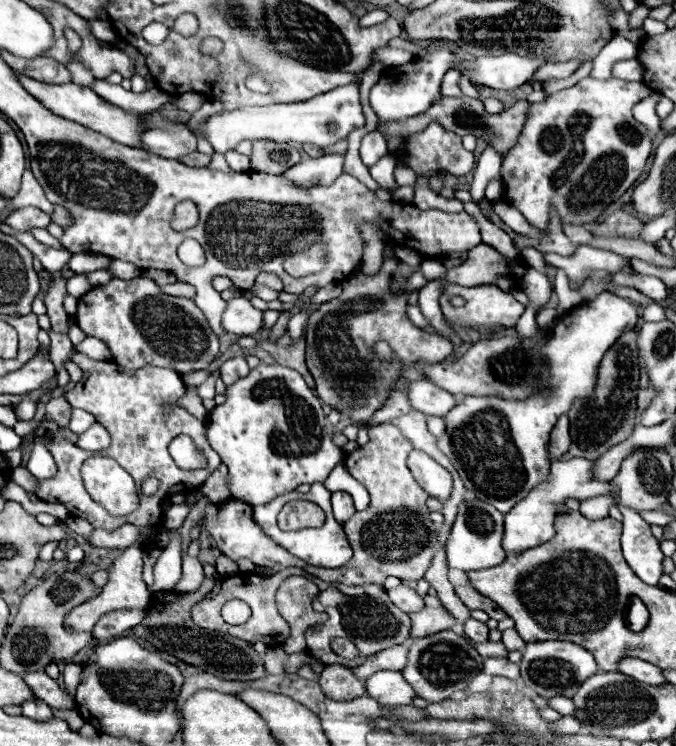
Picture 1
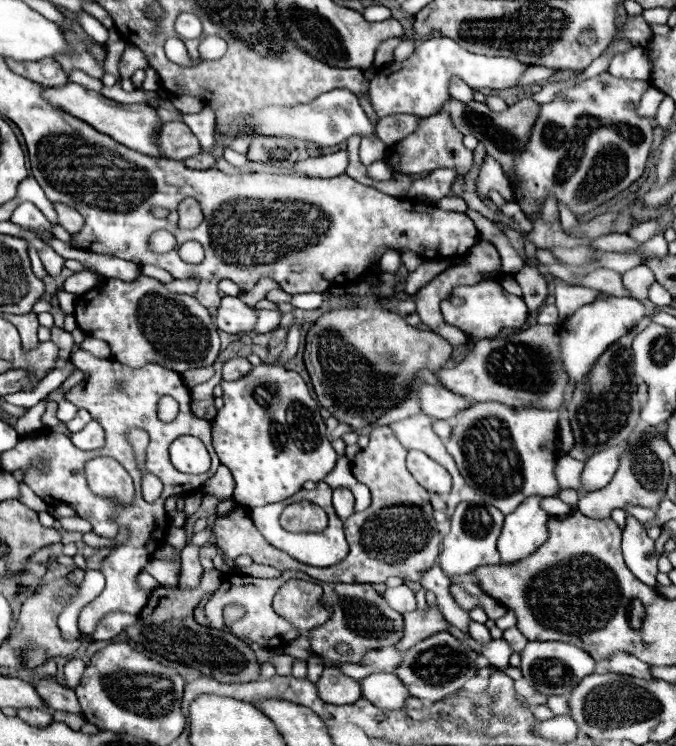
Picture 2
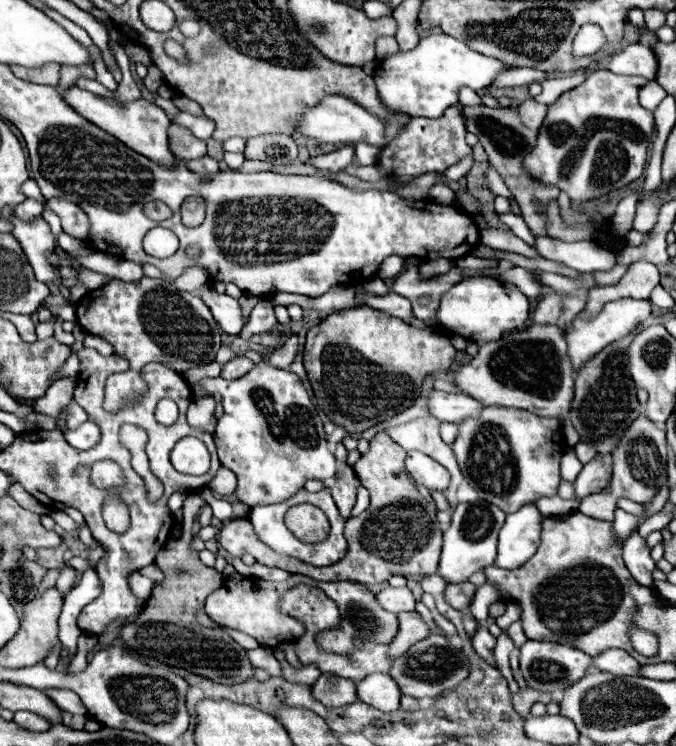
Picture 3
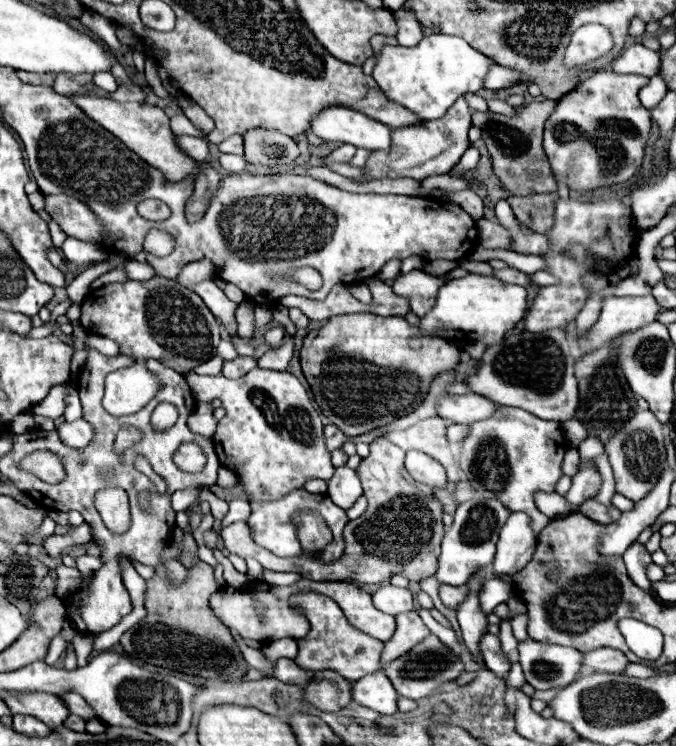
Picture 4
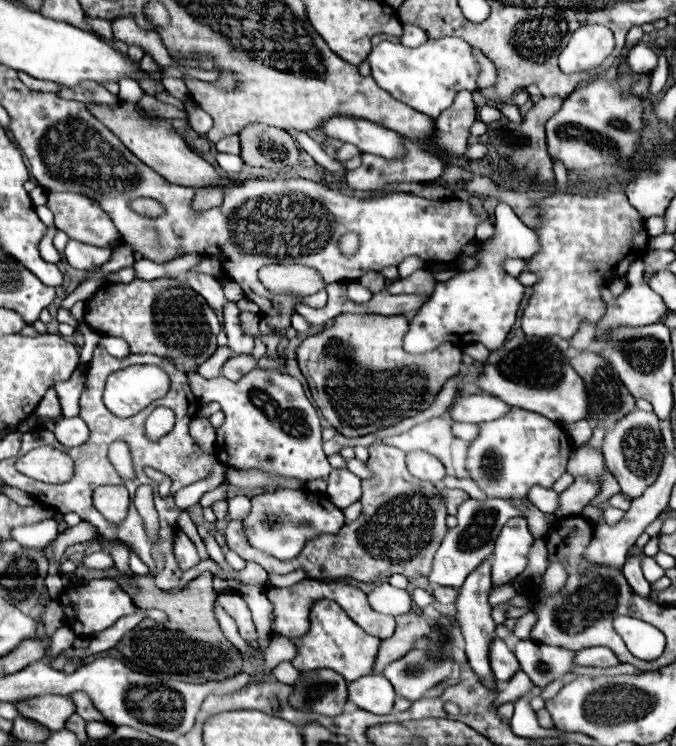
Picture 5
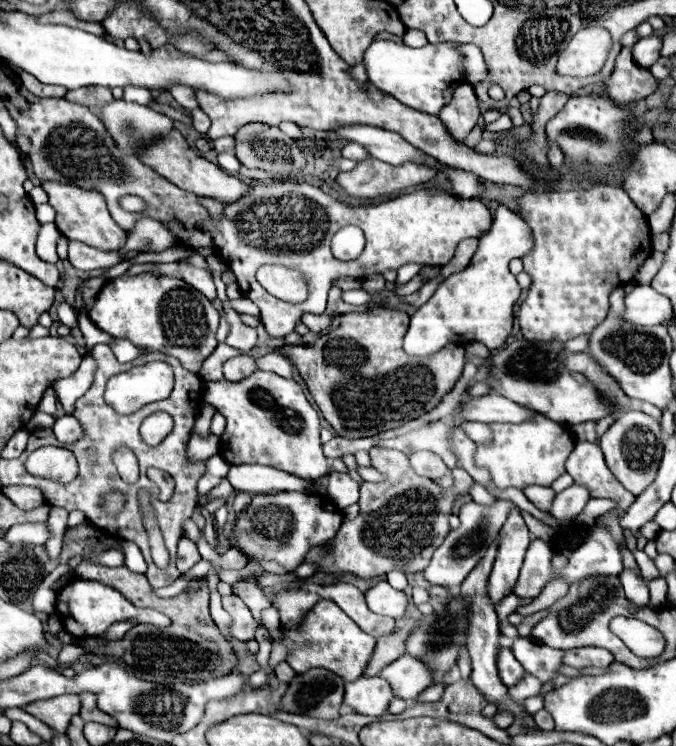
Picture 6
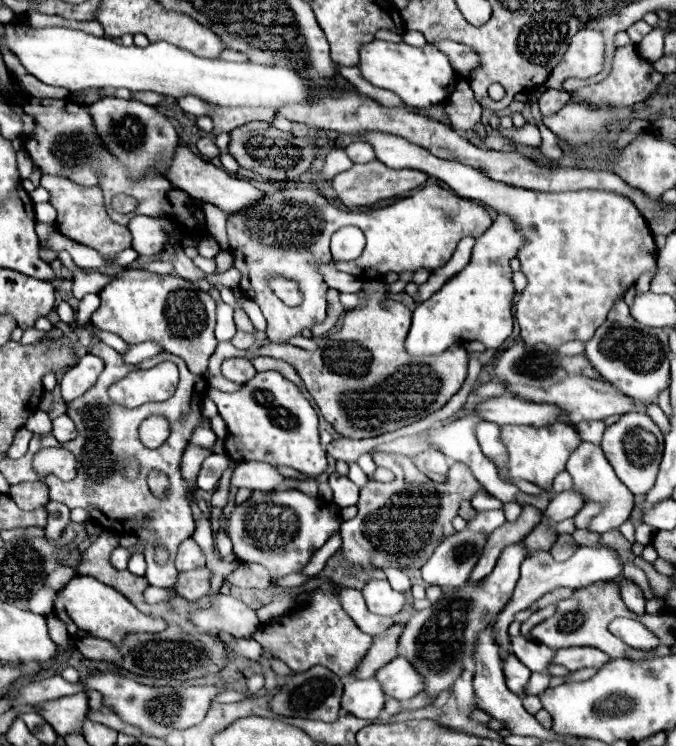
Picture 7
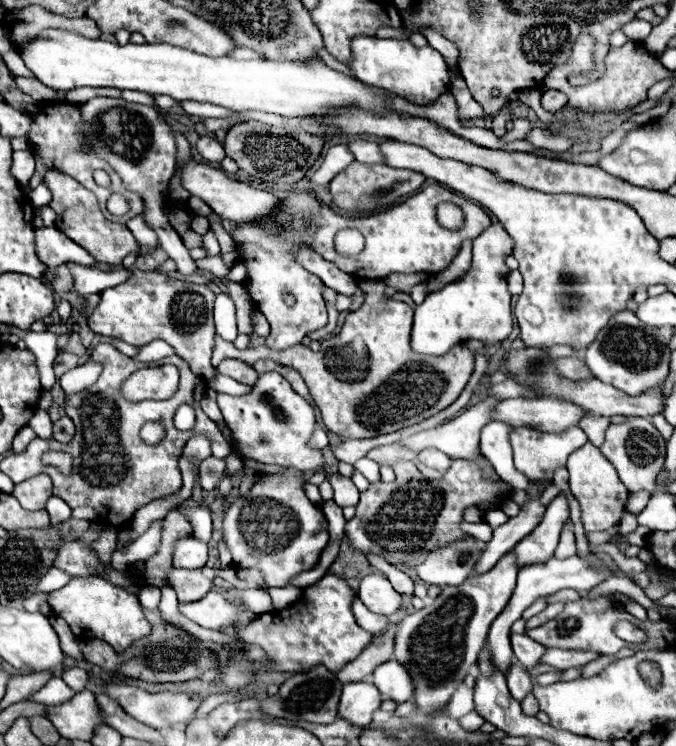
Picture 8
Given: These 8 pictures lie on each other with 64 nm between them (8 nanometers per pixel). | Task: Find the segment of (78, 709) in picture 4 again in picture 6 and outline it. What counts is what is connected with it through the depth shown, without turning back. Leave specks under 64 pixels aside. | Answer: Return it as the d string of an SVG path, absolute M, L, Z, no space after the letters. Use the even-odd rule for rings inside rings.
M86 692L86 694L80 694L82 698L82 720L84 722L100 722L100 724L106 724L106 726L112 726L112 728L118 728L118 722L114 718L110 718L106 712L100 712L98 706L96 706L96 696L92 692Z

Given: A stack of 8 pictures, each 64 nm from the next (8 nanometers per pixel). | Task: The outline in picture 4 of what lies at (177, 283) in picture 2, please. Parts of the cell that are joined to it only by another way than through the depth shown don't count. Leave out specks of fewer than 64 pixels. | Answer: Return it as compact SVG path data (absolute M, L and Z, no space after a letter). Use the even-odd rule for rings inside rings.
M200 260L200 262L186 264L176 280L180 284L190 286L190 284L196 284L196 282L202 282L202 280L210 280L214 276L216 276L216 266L210 260Z

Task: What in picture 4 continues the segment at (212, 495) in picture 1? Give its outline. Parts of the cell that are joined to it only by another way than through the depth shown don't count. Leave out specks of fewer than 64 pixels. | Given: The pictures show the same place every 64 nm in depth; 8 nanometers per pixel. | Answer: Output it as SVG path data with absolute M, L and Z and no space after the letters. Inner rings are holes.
M220 468L218 472L218 482L216 482L220 488L232 488L236 484L236 478L234 478L234 472L228 470L228 468Z

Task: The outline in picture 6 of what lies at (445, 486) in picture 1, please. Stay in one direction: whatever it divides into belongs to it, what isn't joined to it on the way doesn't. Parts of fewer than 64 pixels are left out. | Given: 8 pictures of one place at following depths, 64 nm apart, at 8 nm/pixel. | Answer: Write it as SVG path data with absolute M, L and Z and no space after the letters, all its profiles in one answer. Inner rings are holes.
M414 452L410 454L410 464L420 476L426 476L430 480L436 480L448 474L448 466L434 452Z

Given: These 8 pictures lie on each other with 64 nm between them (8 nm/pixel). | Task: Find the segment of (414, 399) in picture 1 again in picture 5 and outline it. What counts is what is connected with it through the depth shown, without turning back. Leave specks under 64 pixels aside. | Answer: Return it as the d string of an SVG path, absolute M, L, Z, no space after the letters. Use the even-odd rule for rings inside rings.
M474 394L474 396L458 396L458 400L454 400L454 404L450 406L450 416L456 422L480 424L504 418L510 414L510 410L512 406L506 404L504 400L498 400L496 396Z

